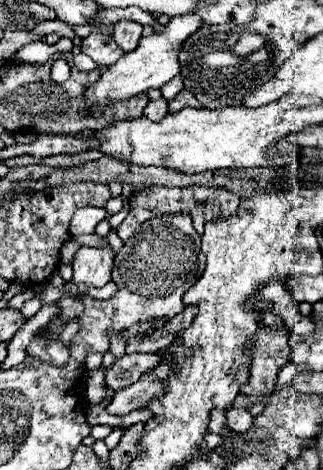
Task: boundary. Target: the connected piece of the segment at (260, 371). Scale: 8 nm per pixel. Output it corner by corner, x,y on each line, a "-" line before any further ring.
281,326
279,332
261,328
250,348
252,366
249,367
249,382
241,388
241,392
245,396
267,398
275,388
279,368
289,360
289,352
291,348
285,326

